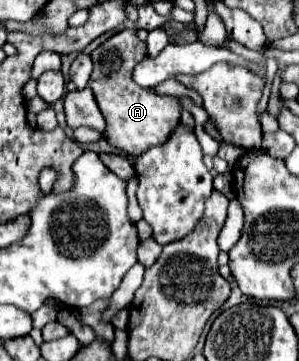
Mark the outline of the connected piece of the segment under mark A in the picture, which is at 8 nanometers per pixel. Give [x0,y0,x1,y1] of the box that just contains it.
[88,29,182,155]

